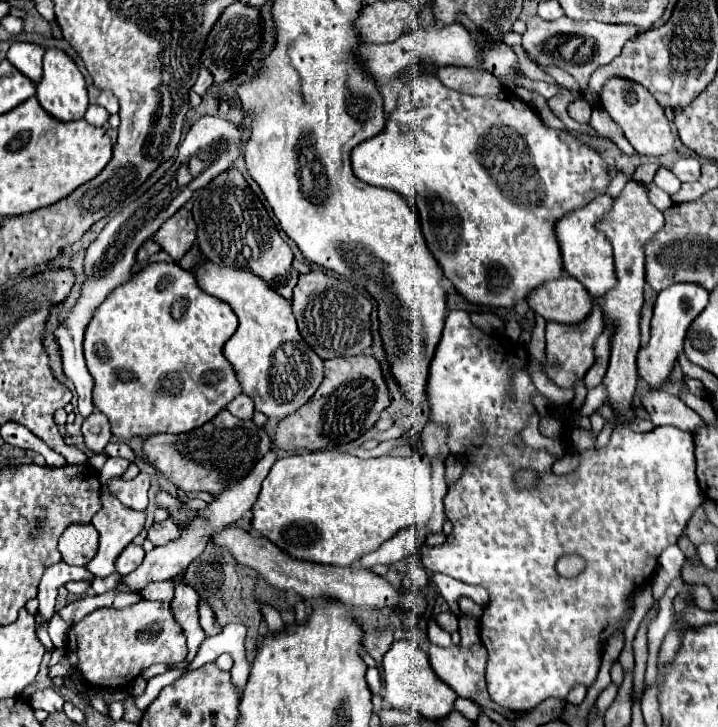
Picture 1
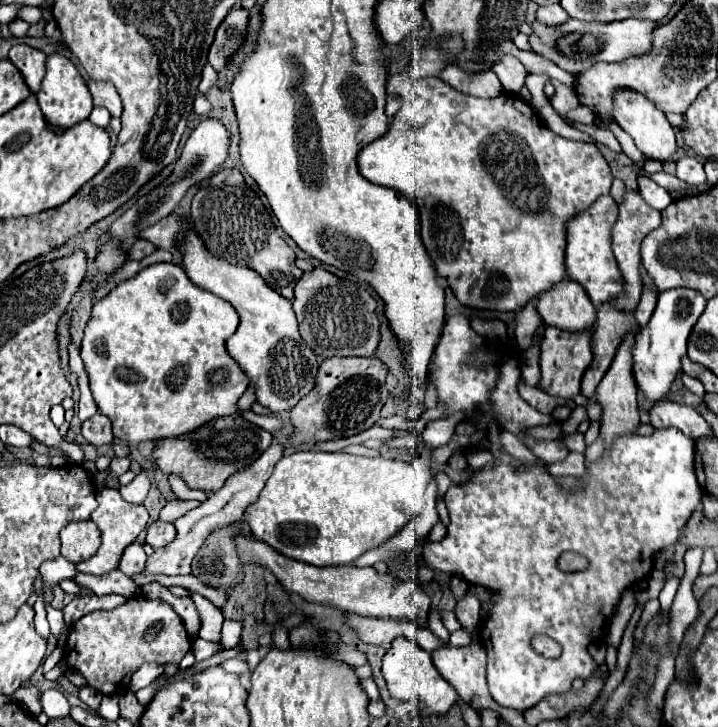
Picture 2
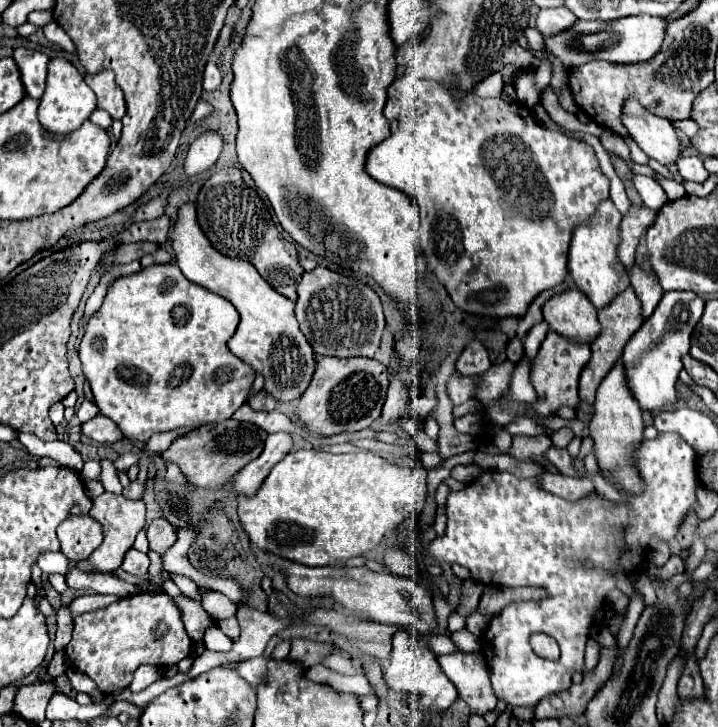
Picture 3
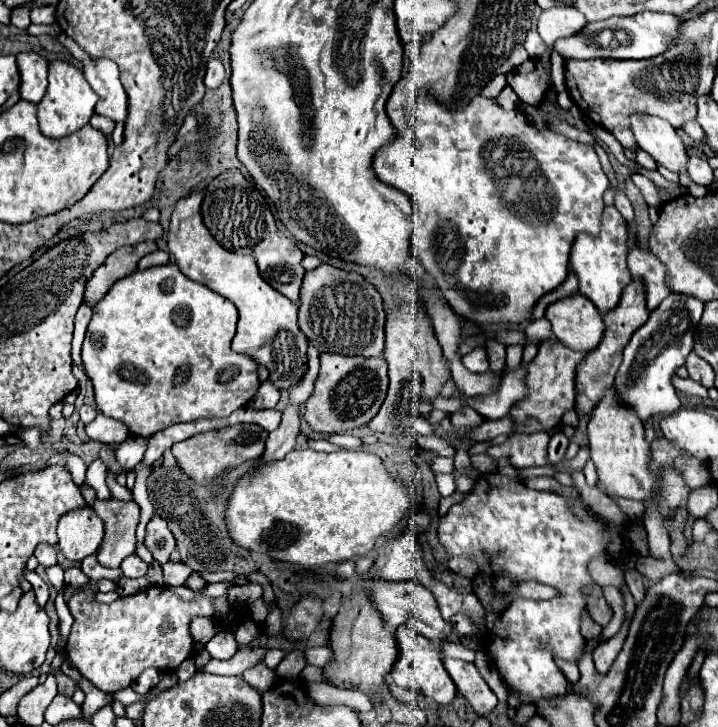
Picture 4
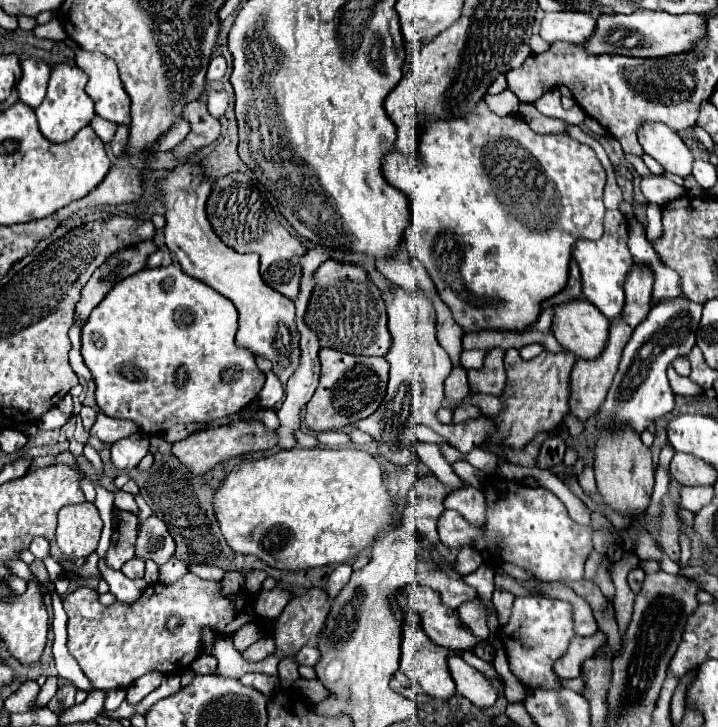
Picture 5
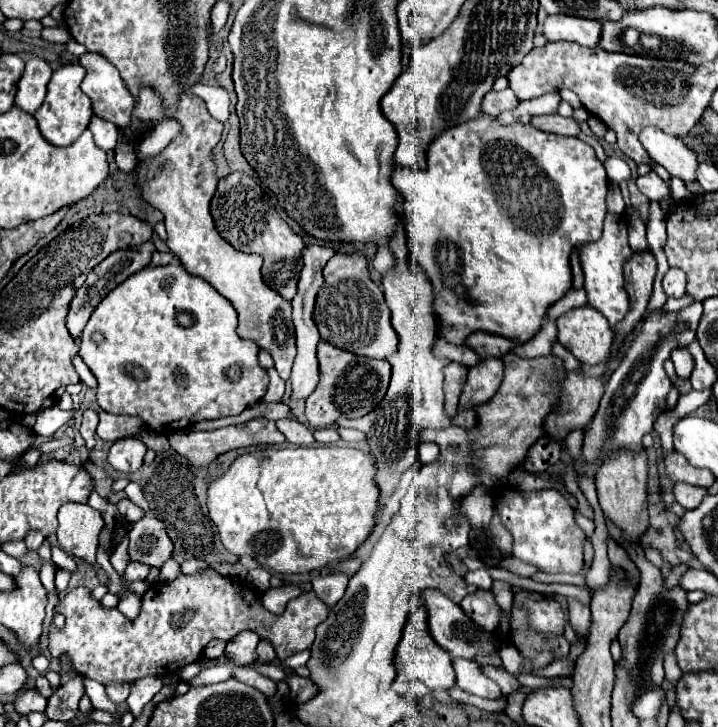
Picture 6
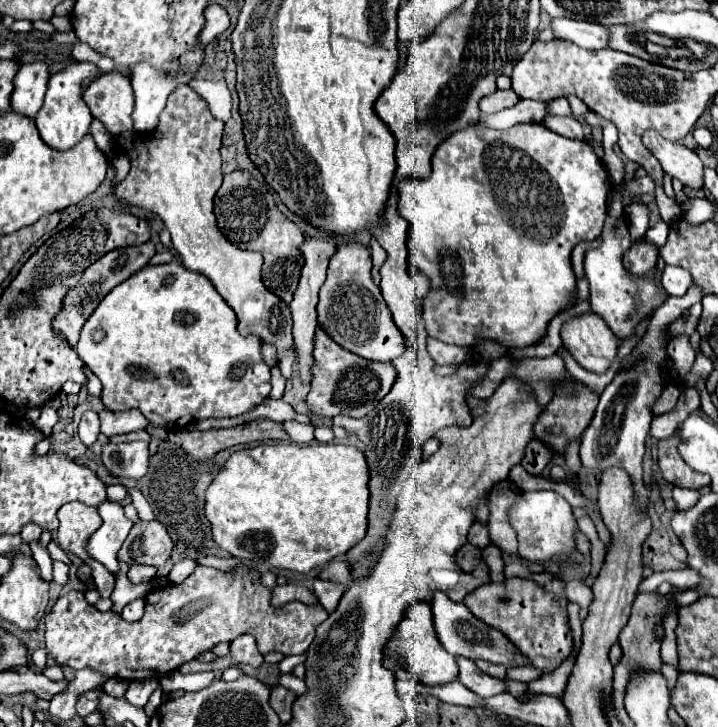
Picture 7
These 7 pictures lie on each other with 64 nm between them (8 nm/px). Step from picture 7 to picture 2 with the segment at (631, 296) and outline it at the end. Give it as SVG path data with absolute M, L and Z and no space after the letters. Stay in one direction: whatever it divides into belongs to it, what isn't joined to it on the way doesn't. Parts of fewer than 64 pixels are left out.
M600 196L590 208L566 222L566 274L582 284L594 306L608 302L622 290L622 276L610 248L610 228L618 216L612 196Z

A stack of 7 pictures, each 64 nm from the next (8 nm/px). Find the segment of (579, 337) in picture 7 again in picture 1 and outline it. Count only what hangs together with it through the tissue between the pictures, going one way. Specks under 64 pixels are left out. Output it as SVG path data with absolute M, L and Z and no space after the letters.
M572 276L548 280L528 294L530 308L548 322L580 322L592 310L588 290Z

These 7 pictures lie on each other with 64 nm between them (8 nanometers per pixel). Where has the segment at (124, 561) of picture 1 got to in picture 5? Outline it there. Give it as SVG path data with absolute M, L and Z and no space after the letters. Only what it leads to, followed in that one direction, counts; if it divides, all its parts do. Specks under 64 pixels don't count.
M132 558L124 564L122 572L128 576L128 578L142 578L144 576L144 560L138 560L138 558Z

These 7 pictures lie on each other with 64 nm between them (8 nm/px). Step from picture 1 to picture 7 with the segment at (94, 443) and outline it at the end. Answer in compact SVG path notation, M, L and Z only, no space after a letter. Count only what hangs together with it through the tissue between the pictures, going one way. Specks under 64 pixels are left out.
M102 410L100 412L100 432L106 438L116 436L116 434L144 430L146 426L148 426L148 420L138 410L126 410L126 412Z

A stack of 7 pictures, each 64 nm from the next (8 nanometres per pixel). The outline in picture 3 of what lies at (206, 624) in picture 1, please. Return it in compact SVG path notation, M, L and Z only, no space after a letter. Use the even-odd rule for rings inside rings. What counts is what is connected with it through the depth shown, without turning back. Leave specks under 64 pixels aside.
M170 574L170 578L176 582L176 586L182 590L184 596L188 596L188 598L192 598L192 600L196 600L196 602L202 600L202 596L200 596L200 592L198 592L198 586L196 586L190 578L186 578L186 576L176 576L176 574ZM212 622L206 628L204 644L206 644L208 650L230 650L232 648L232 642L222 634L222 630L218 628L218 622Z

